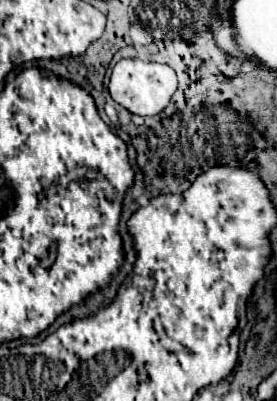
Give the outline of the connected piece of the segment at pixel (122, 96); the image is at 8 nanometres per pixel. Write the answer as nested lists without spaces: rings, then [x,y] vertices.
[[[123,58],[115,64],[111,82],[109,82],[109,92],[115,102],[125,106],[129,112],[139,114],[139,116],[155,116],[159,114],[171,100],[173,92],[177,90],[177,76],[175,70],[169,68],[167,64],[157,64],[157,62],[143,62],[139,58]]]

